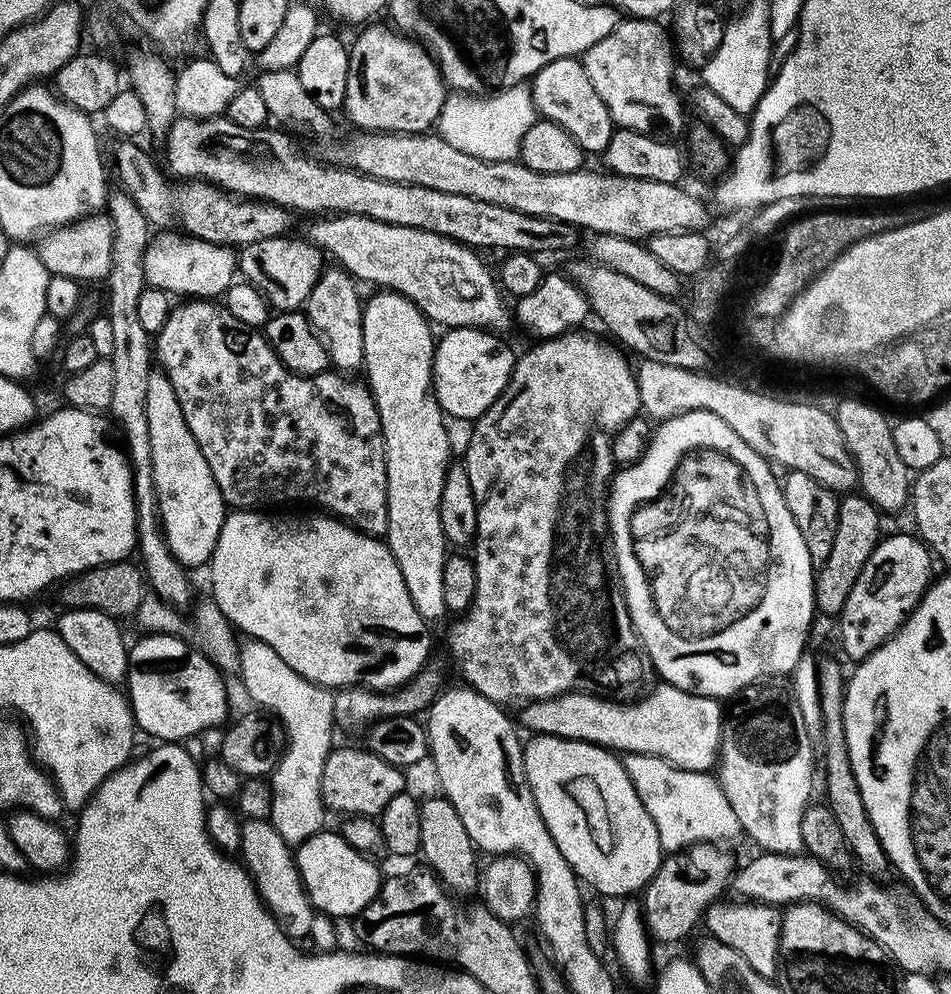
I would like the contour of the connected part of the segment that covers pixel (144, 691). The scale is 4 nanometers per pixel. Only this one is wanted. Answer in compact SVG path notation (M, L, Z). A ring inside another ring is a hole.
M156 630L144 634L136 645L133 643L128 648L126 695L132 706L134 724L139 731L141 728L146 735L153 736L156 742L184 742L187 736L196 736L207 728L218 727L220 723L223 725L230 716L225 677L199 647L191 643L188 645L182 637L180 634Z

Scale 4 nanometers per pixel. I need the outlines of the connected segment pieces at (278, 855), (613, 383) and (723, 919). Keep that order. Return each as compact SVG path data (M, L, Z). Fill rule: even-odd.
M245 819L241 823L241 842L238 854L269 912L286 924L289 923L285 927L287 935L292 939L311 935L310 925L313 924L316 914L304 883L301 882L295 853L269 819Z
M573 330L573 331L571 331L571 332L566 332L566 333L564 333L564 335L563 335L563 336L554 336L554 337L551 337L551 338L544 338L544 339L541 339L541 340L540 340L540 341L539 341L539 342L536 342L536 345L534 345L534 346L533 346L533 348L532 348L532 349L530 349L530 350L529 350L529 352L524 352L524 353L522 353L522 354L521 354L521 353L519 353L519 355L517 355L517 356L516 356L516 365L514 365L514 367L513 367L513 368L512 368L512 377L510 377L510 379L508 379L508 385L506 385L506 387L505 387L505 388L504 388L504 393L502 393L502 395L500 395L500 397L498 397L498 398L497 398L497 400L495 400L495 402L493 402L493 404L492 404L492 405L490 405L490 407L488 407L488 409L487 409L487 410L486 410L486 411L485 411L485 412L484 412L484 413L482 413L482 415L481 415L481 416L479 416L479 417L478 417L478 419L477 419L477 420L475 420L475 422L474 422L474 423L473 423L473 424L472 424L472 425L471 425L471 428L472 428L472 433L470 433L470 434L469 434L469 436L468 436L468 449L466 449L466 450L465 450L465 452L464 452L464 457L462 457L462 463L463 463L463 466L464 466L464 468L465 468L465 469L466 469L466 470L467 470L467 472L468 472L468 473L469 473L469 474L470 474L470 490L474 490L474 502L475 502L475 503L476 503L476 505L477 505L477 506L478 506L478 530L477 530L477 531L476 531L476 543L475 543L475 545L474 545L474 559L475 559L475 561L476 561L476 573L477 573L477 574L478 574L478 590L474 590L474 602L473 602L473 603L472 603L472 607L471 607L471 608L469 608L469 609L468 609L468 611L467 611L467 612L465 612L465 613L463 613L463 615L461 615L461 616L460 616L460 617L459 617L459 618L456 618L456 619L453 619L453 620L456 620L456 621L454 621L454 622L453 622L453 624L452 624L452 625L450 625L450 626L449 626L449 628L448 628L448 652L449 652L449 654L450 654L450 655L452 655L452 660L453 660L453 662L454 662L454 663L456 663L456 668L457 668L457 670L458 670L458 671L460 671L460 672L461 672L461 674L462 674L462 675L464 675L464 680L463 680L463 683L464 683L464 684L465 684L465 685L467 685L467 687L470 687L470 688L472 688L472 689L474 689L474 691L475 691L475 692L477 692L477 693L478 693L478 694L482 694L482 695L483 695L483 696L485 696L485 697L486 697L486 698L490 698L490 699L491 699L491 700L492 700L492 701L493 701L493 702L495 702L495 704L499 704L499 705L501 705L501 706L509 706L509 705L508 705L508 704L512 704L512 703L514 703L514 702L515 702L515 700L520 700L520 701L519 701L519 702L531 702L531 701L533 701L533 700L549 700L549 699L550 699L550 698L554 698L554 697L555 697L555 696L565 696L565 694L566 694L566 693L568 693L568 692L588 692L588 693L590 693L590 695L591 695L591 696L602 696L602 697L604 697L604 699L605 699L605 700L615 700L615 701L617 701L617 702L631 702L631 701L633 701L633 700L635 700L635 699L637 699L637 697L639 697L639 696L640 696L640 695L641 695L641 693L643 693L643 692L644 692L644 691L645 691L645 688L646 688L646 685L644 685L644 664L645 664L645 668L646 668L646 657L645 657L645 655L644 655L644 650L643 650L643 648L641 648L641 646L640 646L640 635L638 635L638 633L636 633L636 631L635 631L635 630L634 630L634 622L633 622L633 621L632 621L632 619L631 619L631 618L630 618L630 610L629 610L629 609L628 609L628 607L627 607L627 606L626 606L626 598L625 598L625 597L624 597L624 589L623 589L623 588L621 588L621 587L620 587L620 577L619 577L619 575L618 575L618 573L617 573L617 571L616 571L616 562L615 562L615 560L613 560L613 559L612 559L612 545L611 545L611 543L610 543L610 537L609 537L609 535L608 535L608 489L609 489L609 487L610 487L610 485L611 485L611 482L612 482L612 478L613 478L613 475L614 475L614 461L613 461L613 458L612 458L612 439L613 439L613 437L612 437L612 436L611 436L611 435L608 435L608 434L615 434L615 433L617 433L617 432L618 432L618 431L619 431L619 429L620 429L620 428L623 428L623 426L624 426L624 425L626 425L626 424L627 424L627 423L628 423L628 422L630 422L630 420L631 420L631 419L634 419L634 418L636 418L636 417L639 417L639 416L640 416L640 415L641 415L641 412L642 412L642 409L641 409L641 402L640 402L640 398L639 398L639 383L638 383L638 381L636 381L636 372L635 372L635 371L633 371L633 369L632 369L632 368L631 368L631 367L630 367L630 369L628 369L628 360L627 360L627 358L626 358L626 357L624 357L624 356L623 356L623 354L624 354L624 355L625 355L625 353L624 353L624 352L623 352L623 351L621 351L621 349L620 349L620 348L619 348L619 347L617 347L617 345L616 345L616 344L615 344L615 343L612 343L612 344L613 344L613 345L612 345L612 344L607 344L607 342L606 342L606 341L604 341L604 340L599 340L599 338L598 338L598 337L596 337L596 336L595 336L595 334L594 334L594 333L592 333L592 332L584 332L584 331L585 331L585 330ZM592 428L597 428L597 430L598 430L598 431L600 431L600 432L608 432L608 434L607 434L607 436L588 436L588 435L590 435L590 434L591 434L591 432L592 432Z
M750 900L724 904L717 902L708 907L702 921L708 927L711 939L730 946L730 950L738 950L758 970L758 974L769 978L775 977L780 970L780 921L782 912L771 904L758 904Z

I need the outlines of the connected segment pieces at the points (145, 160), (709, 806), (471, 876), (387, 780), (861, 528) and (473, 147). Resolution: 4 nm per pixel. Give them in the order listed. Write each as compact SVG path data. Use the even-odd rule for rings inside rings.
M132 138L119 141L116 148L116 176L120 179L119 187L127 192L130 198L142 210L149 225L157 229L168 230L172 223L178 224L187 235L195 240L205 240L211 244L225 246L243 246L262 242L266 238L285 235L288 229L289 209L270 203L269 200L241 198L217 188L215 184L206 184L203 180L180 182L175 188L173 181L160 173L158 165L144 148L136 145Z
M637 752L627 753L623 762L638 798L642 798L642 806L646 806L646 814L650 814L658 830L660 846L665 853L679 852L691 844L728 842L724 840L741 835L738 814L734 814L715 775L682 770L657 756Z
M435 794L428 801L420 804L422 818L422 842L419 855L424 856L423 863L436 873L441 884L453 893L477 891L482 875L481 865L476 865L478 849L476 844L466 834L466 826L462 826L462 818L458 818L458 810L442 794Z
M333 747L326 758L321 774L321 798L325 809L344 812L348 816L379 817L380 811L400 792L405 791L405 773L399 768L390 766L378 758L367 747L339 748Z
M850 492L843 495L839 501L838 527L834 534L833 549L830 550L826 562L817 569L813 581L815 609L832 618L837 617L844 608L846 598L854 588L861 570L882 538L881 513L866 496L858 492Z
M524 86L506 88L486 96L452 94L440 111L438 134L450 142L450 146L474 154L474 158L515 160L520 154L522 138L526 138L526 132L537 118L532 93Z

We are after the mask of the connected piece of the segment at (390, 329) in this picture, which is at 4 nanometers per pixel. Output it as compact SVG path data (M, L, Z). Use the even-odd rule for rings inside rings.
M377 291L377 296L367 297L363 305L364 321L362 338L364 339L364 368L368 377L366 383L372 389L376 400L376 409L382 422L384 435L384 453L386 454L386 478L388 479L388 513L390 526L386 543L402 570L402 582L410 590L410 602L429 622L446 616L446 594L442 591L442 566L446 559L446 541L438 506L442 502L442 482L450 463L448 455L452 444L448 441L448 428L444 425L446 414L436 400L436 390L432 387L432 358L434 355L433 325L420 312L418 306L398 292Z

